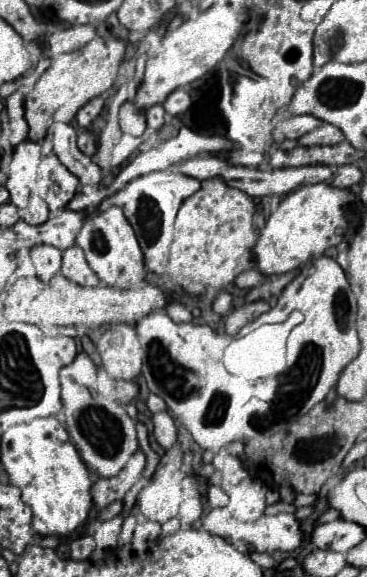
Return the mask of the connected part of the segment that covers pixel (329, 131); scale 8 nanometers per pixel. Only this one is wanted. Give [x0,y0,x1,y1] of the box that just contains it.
[298,122,344,146]

